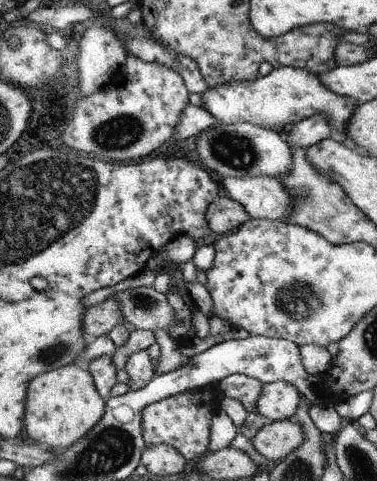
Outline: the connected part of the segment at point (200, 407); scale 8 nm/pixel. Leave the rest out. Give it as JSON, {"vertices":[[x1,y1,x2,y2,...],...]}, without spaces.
{"vertices":[[211,383,166,396,158,402,145,406,141,418,144,445,165,444,179,451,191,465,201,461,208,452,212,417,221,409,220,392,220,385]]}

